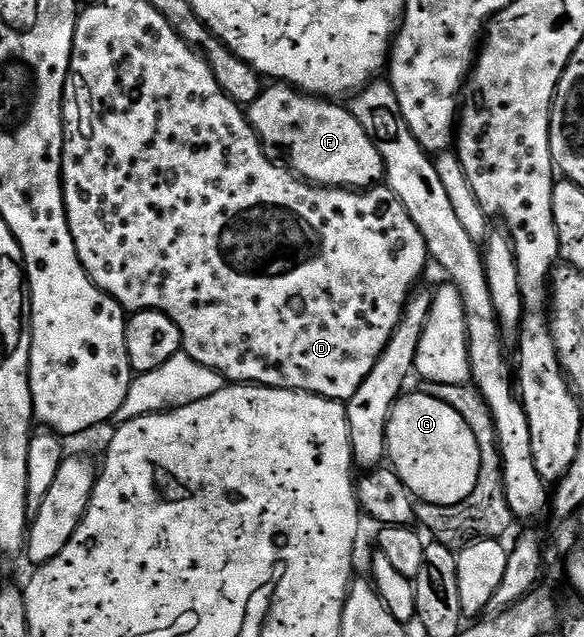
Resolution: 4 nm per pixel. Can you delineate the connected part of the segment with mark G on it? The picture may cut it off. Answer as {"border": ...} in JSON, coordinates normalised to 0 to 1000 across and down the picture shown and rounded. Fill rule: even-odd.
{"border":[[[717,614],[693,615],[671,641],[661,670],[661,695],[664,697],[661,717],[670,735],[678,738],[678,744],[688,752],[692,763],[705,772],[714,788],[783,793],[791,790],[791,783],[798,783],[798,777],[805,777],[805,771],[812,771],[812,758],[818,758],[822,732],[818,689],[812,689],[812,677],[805,677],[793,647],[757,633],[757,626],[743,626]]]}

